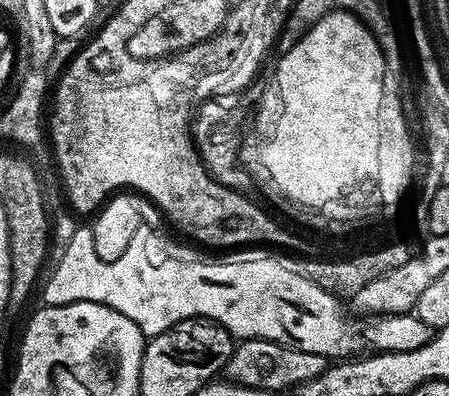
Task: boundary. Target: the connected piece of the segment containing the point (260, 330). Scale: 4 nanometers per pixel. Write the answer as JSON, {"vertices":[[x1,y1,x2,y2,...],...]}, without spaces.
{"vertices":[[149,225,135,232,119,261,103,261,95,253,92,226,78,226,55,273,40,291,51,307,79,301,107,305,123,317,131,317,146,337,188,319,207,319,220,323,234,340,275,341,303,349,303,353,319,353,326,361,348,360,365,346,377,353,419,349,431,337,431,329,416,313,374,315,363,320,366,323,354,322,336,295,311,282,308,274,300,275,277,259,233,259,230,263,176,259,165,248,164,237]]}

